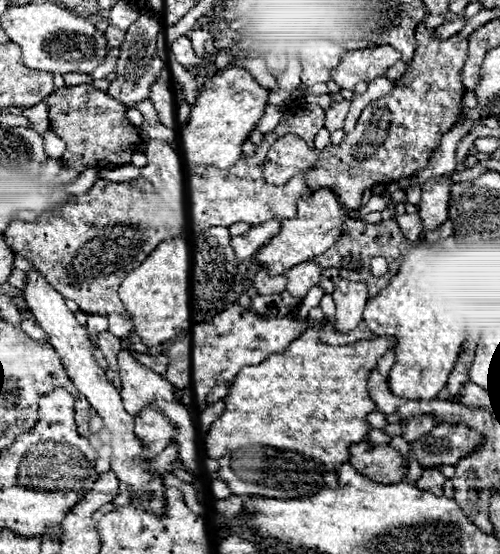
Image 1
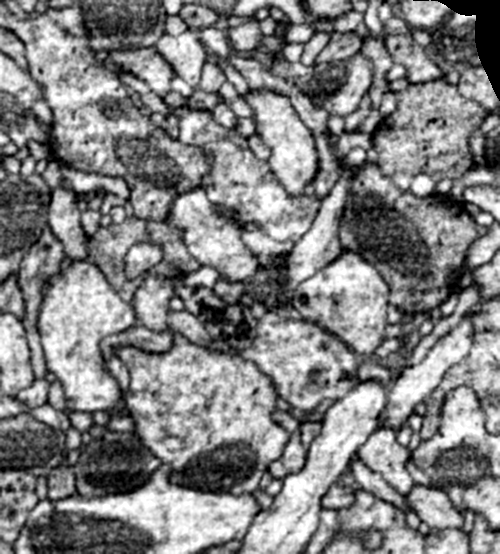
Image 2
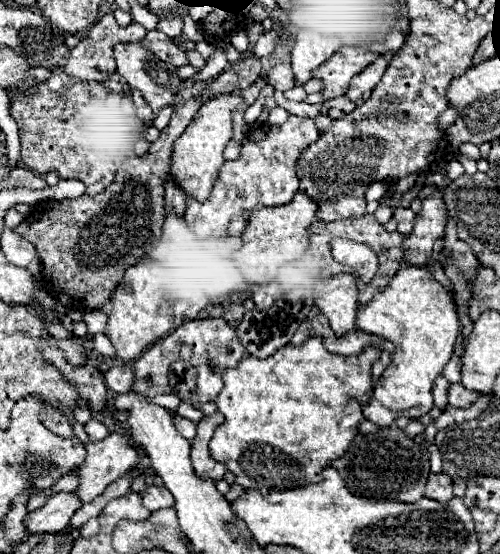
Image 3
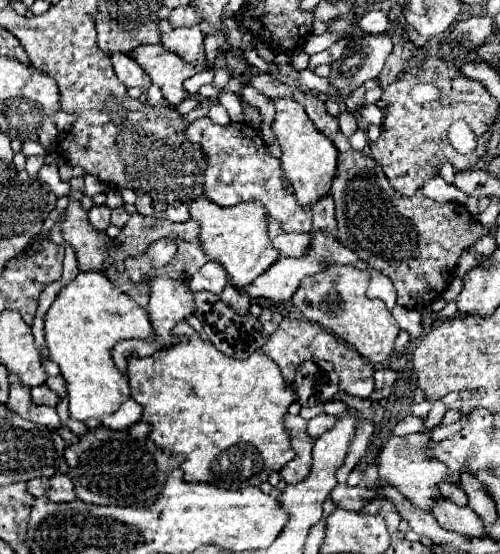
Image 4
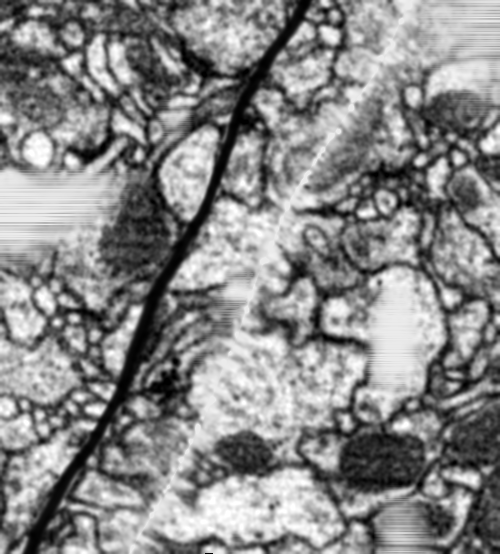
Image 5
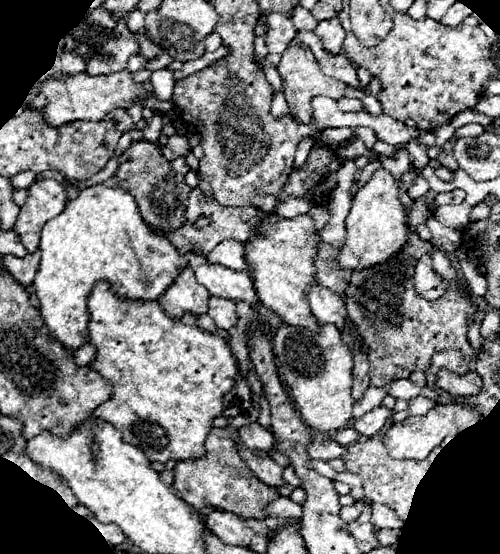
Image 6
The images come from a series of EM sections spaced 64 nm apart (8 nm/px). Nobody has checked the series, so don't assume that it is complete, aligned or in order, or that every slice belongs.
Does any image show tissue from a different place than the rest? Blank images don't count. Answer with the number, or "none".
none

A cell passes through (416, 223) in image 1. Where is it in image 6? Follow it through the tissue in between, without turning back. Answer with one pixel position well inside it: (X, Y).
(179, 145)

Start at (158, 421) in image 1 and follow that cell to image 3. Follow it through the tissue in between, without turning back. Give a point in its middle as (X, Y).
(106, 460)

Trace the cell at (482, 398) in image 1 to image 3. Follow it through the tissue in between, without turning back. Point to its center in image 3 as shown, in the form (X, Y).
(459, 396)

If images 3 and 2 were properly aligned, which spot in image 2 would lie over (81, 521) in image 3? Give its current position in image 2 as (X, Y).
(418, 521)

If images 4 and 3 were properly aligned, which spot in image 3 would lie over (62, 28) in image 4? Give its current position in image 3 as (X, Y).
(437, 28)

